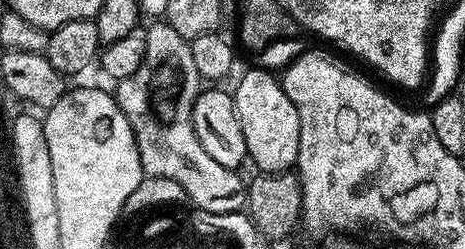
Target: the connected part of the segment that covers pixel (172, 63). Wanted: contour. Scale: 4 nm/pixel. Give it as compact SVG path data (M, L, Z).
M157 21L150 31L144 32L145 52L143 65L131 73L131 77L120 80L116 84L115 101L119 109L123 109L124 118L129 122L129 130L135 137L135 145L139 149L137 158L140 170L151 179L170 179L175 181L185 191L185 198L199 211L209 211L212 215L226 215L232 211L241 211L247 203L247 183L237 176L238 172L232 167L219 165L199 145L199 137L195 137L193 124L193 106L198 95L203 90L203 80L195 69L195 61L191 58L190 40L179 37L175 29L164 21Z

